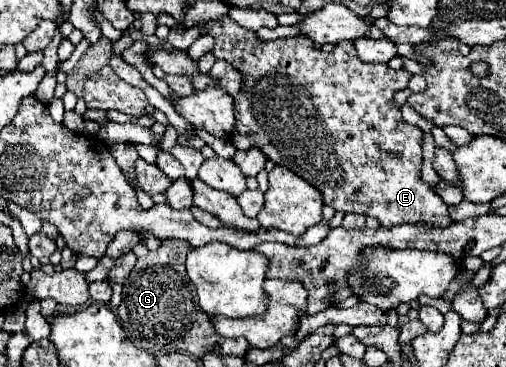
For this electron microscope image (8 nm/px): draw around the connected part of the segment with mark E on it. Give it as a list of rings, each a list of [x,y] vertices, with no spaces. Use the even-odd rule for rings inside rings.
[[[230,16],[198,22],[198,26],[202,34],[214,38],[214,56],[230,62],[242,74],[242,88],[234,96],[236,126],[232,130],[232,144],[238,150],[258,146],[274,164],[290,168],[316,186],[324,194],[326,206],[344,214],[374,216],[384,228],[400,224],[446,228],[454,222],[448,206],[420,178],[422,130],[404,122],[394,102],[394,94],[408,88],[408,80],[412,78],[408,70],[392,70],[388,64],[364,64],[356,54],[354,40],[342,40],[332,52],[324,52],[314,48],[310,38],[262,42],[252,30],[238,26]]]

